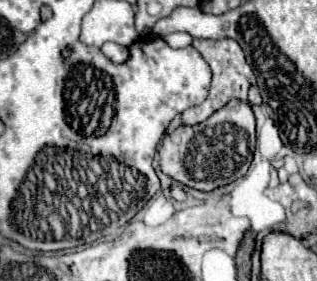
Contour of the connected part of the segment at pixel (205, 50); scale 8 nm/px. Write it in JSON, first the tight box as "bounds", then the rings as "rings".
{"bounds":[181,38,255,126],"rings":[[[231,38],[193,40],[193,46],[209,62],[209,66],[213,68],[213,82],[211,82],[211,90],[209,90],[207,100],[203,104],[199,104],[199,106],[193,106],[193,108],[185,110],[181,114],[181,124],[183,126],[195,126],[199,122],[205,122],[211,114],[215,114],[219,108],[223,108],[231,98],[247,100],[247,92],[255,84],[255,74],[253,74],[251,66],[245,62],[245,54],[243,54],[241,46],[235,40],[231,40]]]}

